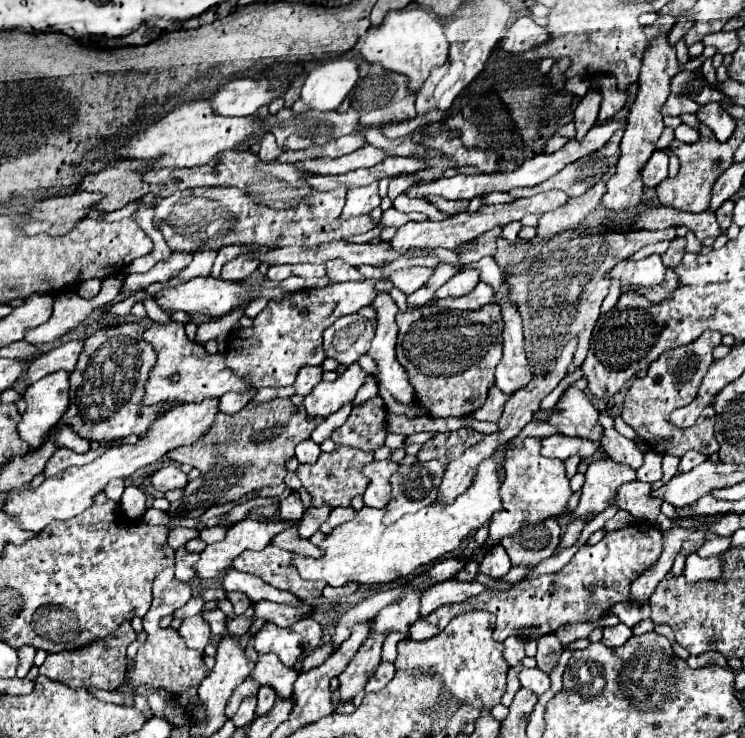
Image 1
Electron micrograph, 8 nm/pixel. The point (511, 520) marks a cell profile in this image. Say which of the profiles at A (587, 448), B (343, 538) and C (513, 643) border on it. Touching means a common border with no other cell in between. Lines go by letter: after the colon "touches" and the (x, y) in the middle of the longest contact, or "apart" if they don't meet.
A: touches (548, 456)
B: touches (500, 495)
C: apart

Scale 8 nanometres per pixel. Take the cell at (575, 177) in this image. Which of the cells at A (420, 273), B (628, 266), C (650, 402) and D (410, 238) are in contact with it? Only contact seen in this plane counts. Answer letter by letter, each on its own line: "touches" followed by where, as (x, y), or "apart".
A: apart
B: apart
C: apart
D: touches (544, 191)

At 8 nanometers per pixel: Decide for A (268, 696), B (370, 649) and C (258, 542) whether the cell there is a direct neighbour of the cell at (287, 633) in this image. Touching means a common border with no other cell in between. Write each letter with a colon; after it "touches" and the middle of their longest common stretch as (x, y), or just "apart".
A: apart
B: apart
C: apart

